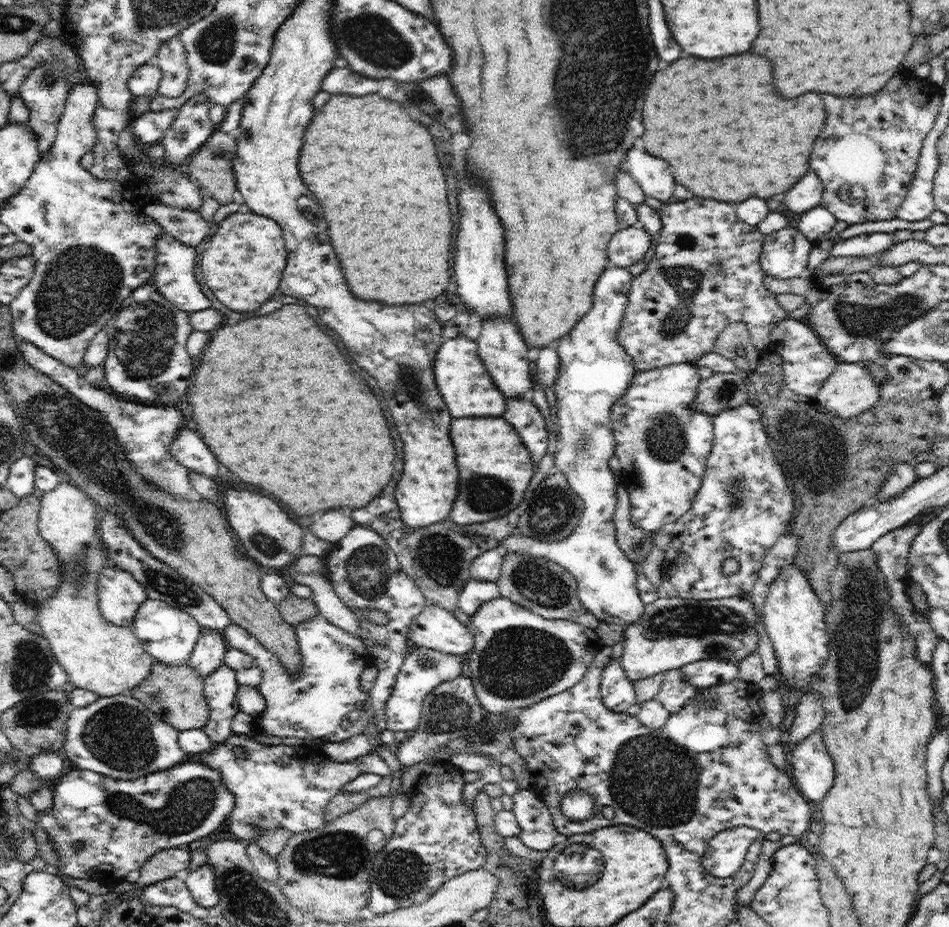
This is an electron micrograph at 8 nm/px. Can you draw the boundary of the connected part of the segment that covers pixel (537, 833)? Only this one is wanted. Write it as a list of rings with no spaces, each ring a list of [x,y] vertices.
[[[519,789],[512,799],[512,811],[521,828],[519,836],[522,842],[528,848],[547,851],[558,834],[548,807],[531,789]]]

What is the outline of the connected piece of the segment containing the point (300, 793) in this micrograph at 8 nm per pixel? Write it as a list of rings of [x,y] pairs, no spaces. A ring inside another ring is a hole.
[[[234,734],[224,742],[215,744],[208,750],[208,755],[200,755],[200,762],[217,770],[226,789],[234,795],[235,805],[228,816],[229,831],[245,843],[256,840],[263,830],[285,828],[293,835],[324,828],[327,825],[326,807],[348,782],[364,772],[379,774],[384,778],[391,771],[388,764],[374,752],[350,762],[338,762],[328,758],[319,744],[268,745],[256,741],[253,735]],[[234,746],[248,750],[250,757],[238,759],[232,749]]]

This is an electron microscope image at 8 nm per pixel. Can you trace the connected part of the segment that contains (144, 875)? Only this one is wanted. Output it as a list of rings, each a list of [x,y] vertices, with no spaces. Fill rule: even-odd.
[[[174,847],[161,850],[141,866],[138,885],[143,889],[155,882],[176,876],[180,871],[189,870],[190,863],[191,852],[188,849]]]

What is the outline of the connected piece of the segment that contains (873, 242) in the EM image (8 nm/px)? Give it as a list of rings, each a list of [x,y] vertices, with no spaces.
[[[876,232],[876,234],[860,234],[854,238],[839,239],[831,248],[833,257],[844,256],[870,256],[890,249],[895,243],[892,241],[892,233]]]

